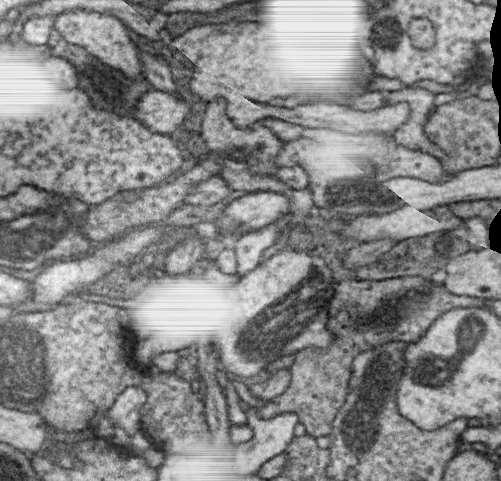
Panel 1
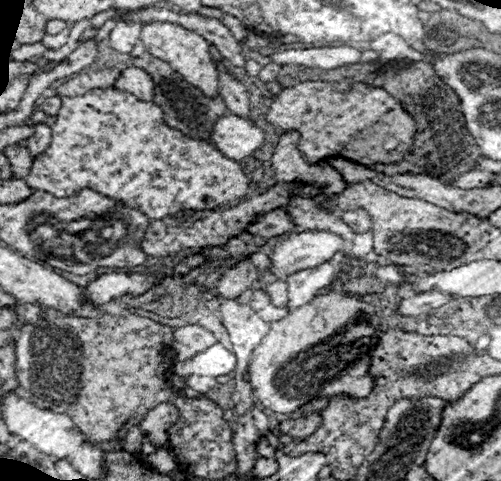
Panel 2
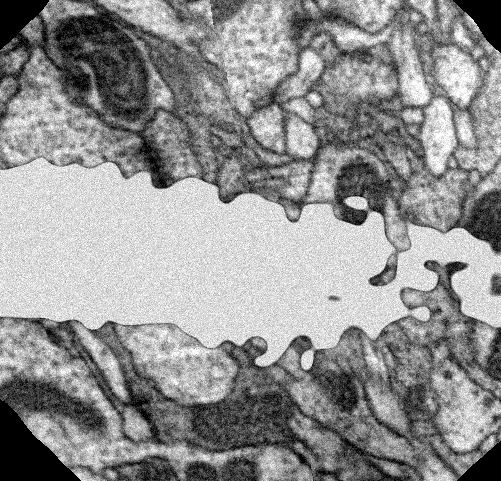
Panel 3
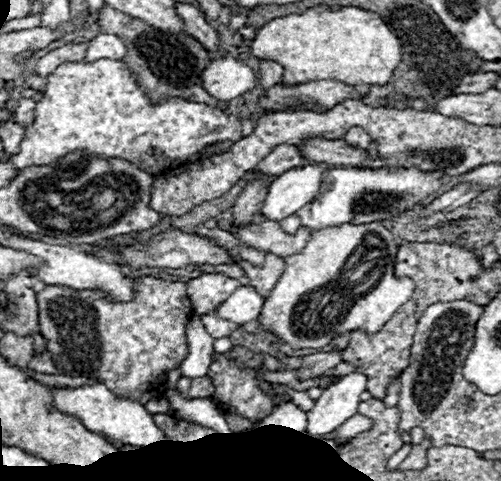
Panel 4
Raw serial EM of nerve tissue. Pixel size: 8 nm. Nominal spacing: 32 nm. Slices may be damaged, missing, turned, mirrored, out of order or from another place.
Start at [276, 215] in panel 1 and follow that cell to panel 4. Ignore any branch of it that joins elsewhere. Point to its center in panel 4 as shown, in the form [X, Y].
[294, 190]

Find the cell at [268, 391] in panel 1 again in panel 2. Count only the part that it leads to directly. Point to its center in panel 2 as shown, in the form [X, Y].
[298, 429]

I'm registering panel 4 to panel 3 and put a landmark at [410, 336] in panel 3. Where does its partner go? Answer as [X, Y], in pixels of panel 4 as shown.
[458, 243]

